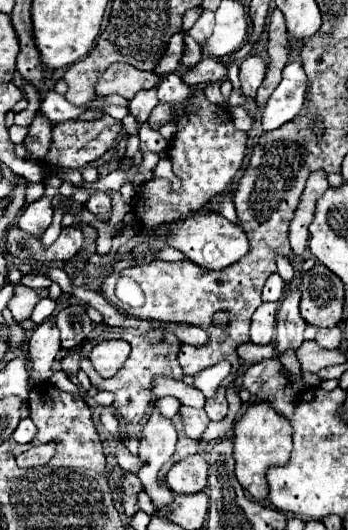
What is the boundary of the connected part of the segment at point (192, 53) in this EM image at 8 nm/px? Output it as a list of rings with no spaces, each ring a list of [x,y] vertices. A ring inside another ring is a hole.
[[[186,35],[186,51],[182,55],[182,65],[186,65],[190,69],[190,67],[198,65],[198,61],[202,61],[202,57],[204,57],[202,47],[190,35]]]

